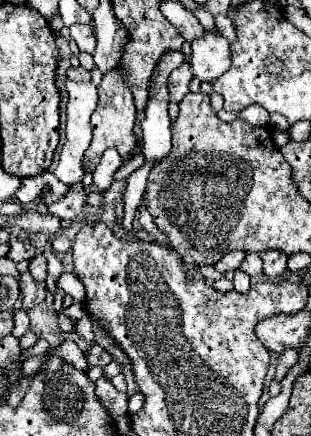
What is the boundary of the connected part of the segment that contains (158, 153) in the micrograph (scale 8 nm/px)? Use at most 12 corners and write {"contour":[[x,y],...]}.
{"contour":[[167,51],[149,83],[143,153],[159,161],[171,151],[167,115],[171,71],[185,61]]}

